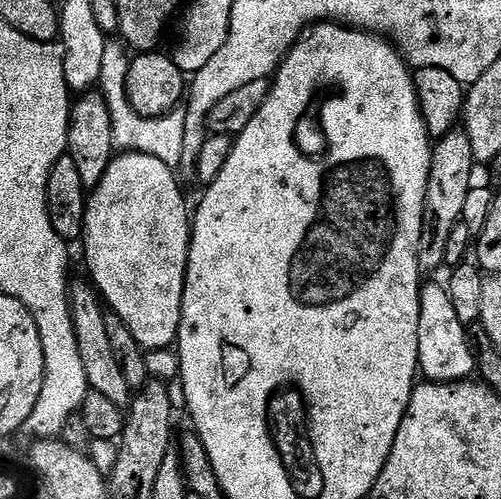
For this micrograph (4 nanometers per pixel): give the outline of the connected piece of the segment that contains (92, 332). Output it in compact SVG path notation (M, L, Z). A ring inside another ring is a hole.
M73 281L68 287L68 299L72 309L72 319L74 320L74 332L78 336L78 352L82 352L82 368L86 368L86 380L93 391L102 393L107 399L112 400L114 404L121 408L127 407L131 403L134 392L130 384L126 384L126 376L122 376L122 368L118 368L118 360L114 360L114 352L110 348L110 339L106 328L108 327L108 314L98 297L98 291L91 281L84 282Z

